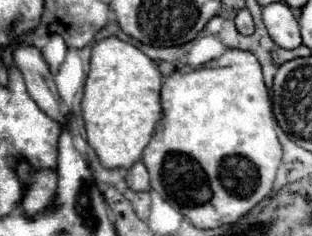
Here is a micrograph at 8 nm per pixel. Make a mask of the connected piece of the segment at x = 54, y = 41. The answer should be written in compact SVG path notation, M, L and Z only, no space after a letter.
M53 34L53 36L49 36L49 42L45 44L45 48L41 48L41 54L43 54L51 74L55 76L59 72L59 66L63 62L65 54L67 54L67 46L59 34Z

